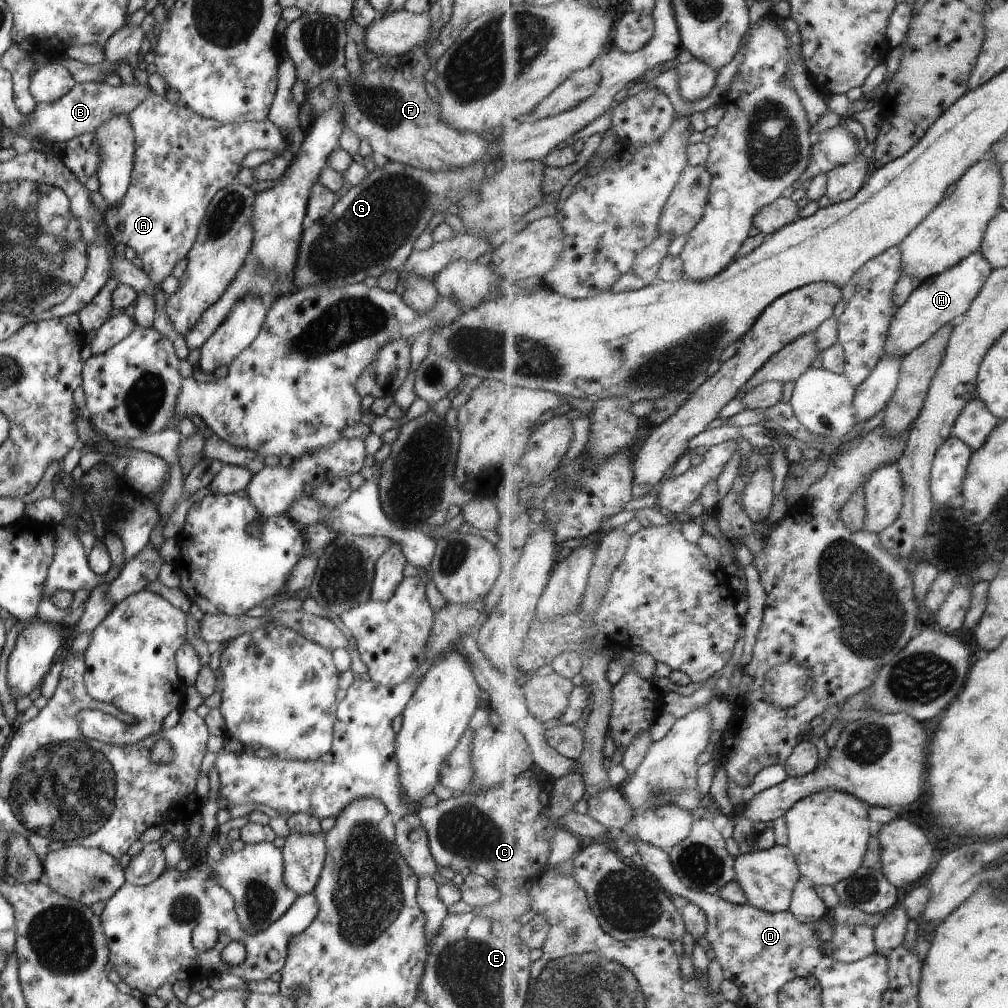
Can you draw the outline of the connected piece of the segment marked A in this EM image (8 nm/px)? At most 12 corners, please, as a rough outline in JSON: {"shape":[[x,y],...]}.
{"shape":[[154,94],[127,114],[131,178],[103,221],[155,287],[267,120],[219,125]]}

